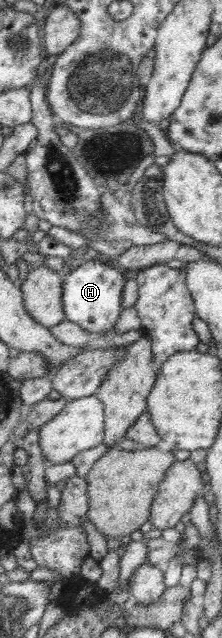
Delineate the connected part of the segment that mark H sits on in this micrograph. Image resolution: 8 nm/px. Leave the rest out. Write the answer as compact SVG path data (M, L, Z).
M93 260L81 263L64 277L63 310L67 321L77 323L91 333L107 333L114 329L124 310L123 288L128 274L109 261Z

